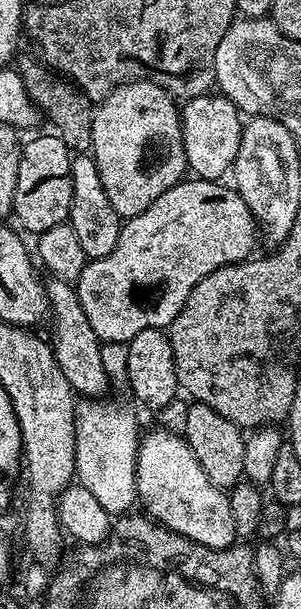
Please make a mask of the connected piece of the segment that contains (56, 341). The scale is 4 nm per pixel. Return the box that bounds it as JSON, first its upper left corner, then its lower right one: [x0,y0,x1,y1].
[45,277,111,400]

